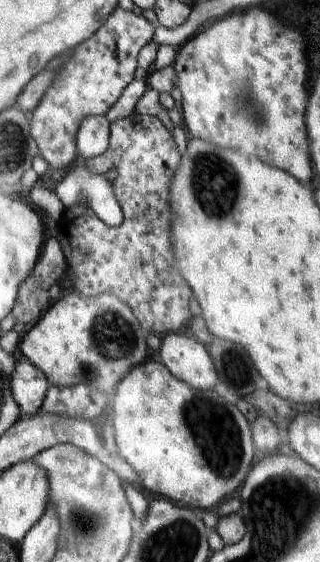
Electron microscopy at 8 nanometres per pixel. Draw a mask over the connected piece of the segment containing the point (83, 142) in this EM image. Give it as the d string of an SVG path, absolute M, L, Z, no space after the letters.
M93 115L83 119L75 145L77 153L85 160L102 155L107 151L110 143L110 124L104 115Z

